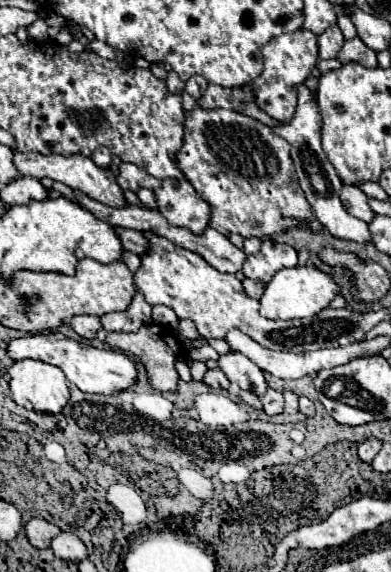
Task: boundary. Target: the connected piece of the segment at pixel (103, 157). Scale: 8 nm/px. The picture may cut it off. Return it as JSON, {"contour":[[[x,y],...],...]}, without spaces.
{"contour":[[[98,147],[98,149],[92,153],[92,161],[94,161],[98,167],[108,167],[108,165],[110,165],[110,159],[112,159],[112,153],[110,153],[110,149],[106,149],[106,147]]]}

